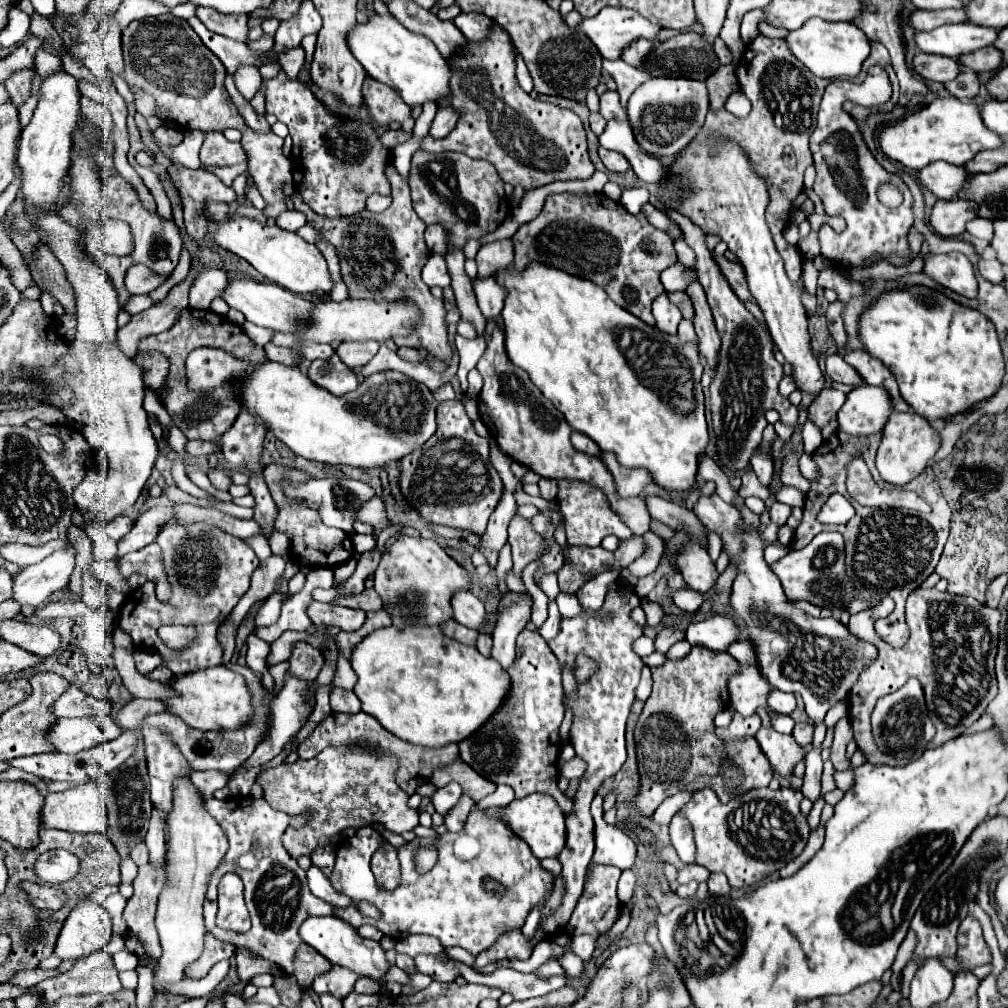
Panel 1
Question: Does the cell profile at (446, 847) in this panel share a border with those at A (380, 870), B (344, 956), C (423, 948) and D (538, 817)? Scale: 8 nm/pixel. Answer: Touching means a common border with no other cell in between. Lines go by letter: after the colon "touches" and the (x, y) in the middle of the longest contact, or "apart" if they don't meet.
A: touches (373, 873)
B: touches (344, 921)
C: touches (426, 935)
D: touches (512, 833)

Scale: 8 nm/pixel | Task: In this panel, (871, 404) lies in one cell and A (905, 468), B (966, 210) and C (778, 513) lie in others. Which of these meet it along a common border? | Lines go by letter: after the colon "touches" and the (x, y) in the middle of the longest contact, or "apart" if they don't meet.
A: touches (885, 421)
B: apart
C: apart

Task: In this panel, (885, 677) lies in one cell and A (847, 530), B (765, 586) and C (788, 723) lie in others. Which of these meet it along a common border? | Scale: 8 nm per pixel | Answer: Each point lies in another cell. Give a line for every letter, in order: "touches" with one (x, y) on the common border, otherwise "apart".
A: touches (905, 622)
B: touches (865, 664)
C: apart

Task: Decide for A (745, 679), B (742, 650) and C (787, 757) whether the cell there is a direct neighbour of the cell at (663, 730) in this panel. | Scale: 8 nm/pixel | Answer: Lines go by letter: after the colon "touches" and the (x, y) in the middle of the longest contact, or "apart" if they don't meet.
A: touches (727, 684)
B: touches (732, 656)
C: touches (764, 753)

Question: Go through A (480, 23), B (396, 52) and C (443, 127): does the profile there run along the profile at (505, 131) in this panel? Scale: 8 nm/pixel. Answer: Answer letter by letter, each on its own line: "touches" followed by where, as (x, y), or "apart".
A: touches (482, 38)
B: touches (448, 82)
C: touches (453, 127)

